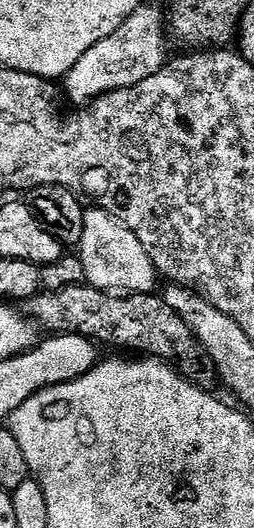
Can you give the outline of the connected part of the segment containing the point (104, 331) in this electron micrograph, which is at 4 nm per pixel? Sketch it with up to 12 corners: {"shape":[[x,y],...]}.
{"shape":[[72,283],[28,296],[51,335],[144,345],[156,358],[201,353],[155,293]]}

